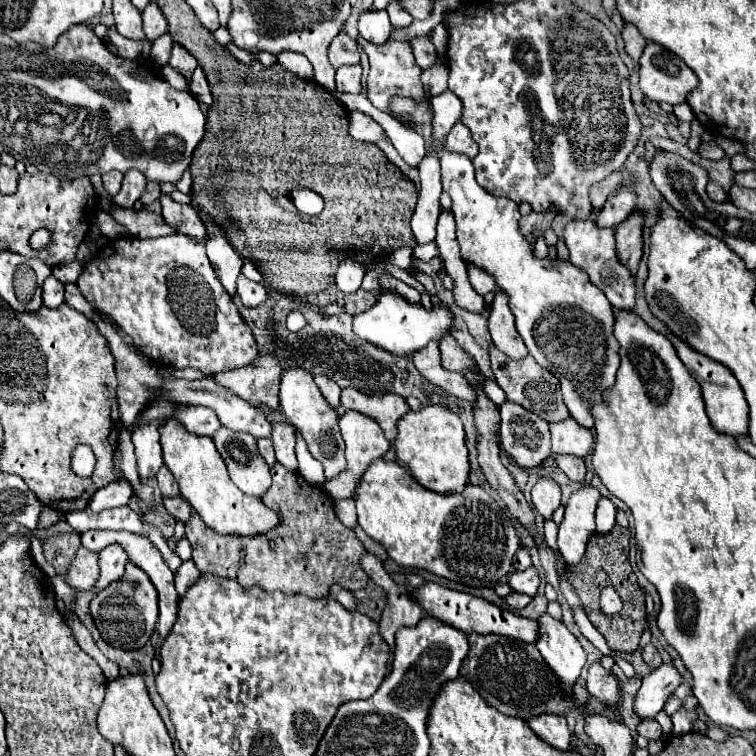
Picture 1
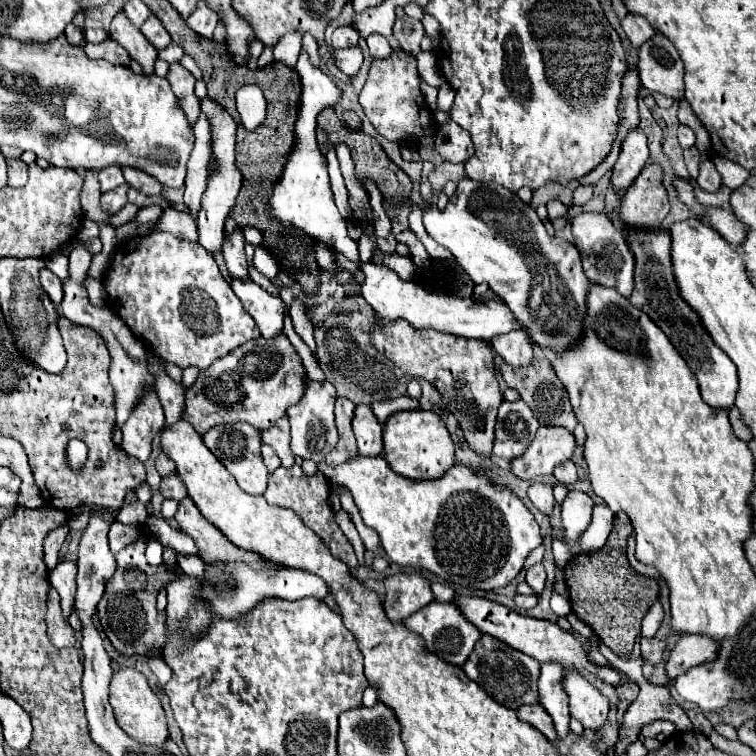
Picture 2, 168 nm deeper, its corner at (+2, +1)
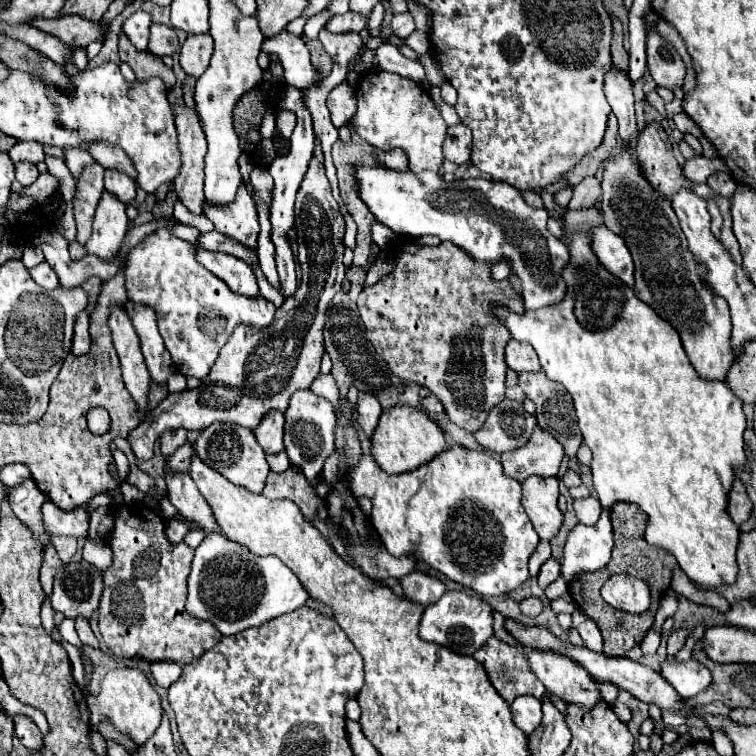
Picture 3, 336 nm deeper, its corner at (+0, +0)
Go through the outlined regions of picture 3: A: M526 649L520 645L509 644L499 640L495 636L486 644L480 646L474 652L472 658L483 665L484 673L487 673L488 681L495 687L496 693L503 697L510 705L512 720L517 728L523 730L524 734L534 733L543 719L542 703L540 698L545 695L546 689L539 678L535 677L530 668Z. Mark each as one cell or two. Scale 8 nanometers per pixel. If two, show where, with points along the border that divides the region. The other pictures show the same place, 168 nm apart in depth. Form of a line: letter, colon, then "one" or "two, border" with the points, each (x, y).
A: two, border (539, 699), (523, 694), (518, 696), (510, 705)

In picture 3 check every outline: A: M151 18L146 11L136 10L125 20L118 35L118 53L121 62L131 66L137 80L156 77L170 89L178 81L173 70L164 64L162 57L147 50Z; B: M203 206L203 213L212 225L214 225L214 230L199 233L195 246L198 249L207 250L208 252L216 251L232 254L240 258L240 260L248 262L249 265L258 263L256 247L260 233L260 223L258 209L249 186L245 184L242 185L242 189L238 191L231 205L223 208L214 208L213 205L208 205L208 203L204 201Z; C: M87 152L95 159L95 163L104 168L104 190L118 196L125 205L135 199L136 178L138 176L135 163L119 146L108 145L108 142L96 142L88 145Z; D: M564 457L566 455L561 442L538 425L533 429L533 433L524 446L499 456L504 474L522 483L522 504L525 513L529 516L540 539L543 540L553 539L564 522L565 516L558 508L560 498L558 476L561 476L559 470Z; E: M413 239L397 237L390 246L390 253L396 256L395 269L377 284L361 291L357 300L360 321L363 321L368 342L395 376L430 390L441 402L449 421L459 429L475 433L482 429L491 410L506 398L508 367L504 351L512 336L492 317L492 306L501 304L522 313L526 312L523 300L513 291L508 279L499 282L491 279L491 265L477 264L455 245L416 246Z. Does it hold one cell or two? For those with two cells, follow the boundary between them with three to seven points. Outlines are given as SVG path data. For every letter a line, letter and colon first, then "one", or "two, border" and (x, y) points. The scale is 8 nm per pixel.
A: two, border (121, 31), (126, 34), (128, 39), (138, 49), (146, 50)
B: two, border (214, 229), (217, 229), (224, 236), (235, 240), (245, 248), (255, 249)
C: two, border (104, 169), (114, 168), (122, 171), (135, 181)
D: two, border (557, 477), (534, 474), (529, 475), (521, 482)
E: one

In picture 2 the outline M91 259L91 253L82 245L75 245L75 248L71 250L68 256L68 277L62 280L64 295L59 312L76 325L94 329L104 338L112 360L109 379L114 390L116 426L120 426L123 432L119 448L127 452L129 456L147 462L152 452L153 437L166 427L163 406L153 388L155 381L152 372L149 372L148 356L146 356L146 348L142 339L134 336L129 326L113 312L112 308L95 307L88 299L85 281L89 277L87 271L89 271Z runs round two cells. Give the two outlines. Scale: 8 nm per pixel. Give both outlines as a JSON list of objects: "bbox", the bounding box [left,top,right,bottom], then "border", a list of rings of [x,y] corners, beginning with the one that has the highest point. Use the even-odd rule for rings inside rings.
[{"bbox":[59,245,155,426],"border":[[[75,245],[75,248],[71,250],[71,254],[68,256],[68,277],[62,280],[64,295],[59,312],[76,325],[84,325],[94,329],[104,338],[112,360],[109,379],[114,390],[116,426],[122,426],[125,421],[128,421],[133,408],[136,408],[136,404],[140,402],[140,397],[144,396],[147,388],[154,386],[155,381],[152,372],[149,372],[148,356],[146,356],[146,348],[142,339],[134,336],[133,332],[129,330],[129,326],[113,312],[112,308],[98,308],[91,305],[85,288],[91,259],[91,253],[82,245]]]},{"bbox":[119,387,165,462],"border":[[[153,387],[147,388],[140,402],[133,408],[128,421],[120,426],[123,438],[119,446],[129,456],[147,462],[152,452],[152,441],[155,435],[165,426],[163,406],[159,402]]]}]

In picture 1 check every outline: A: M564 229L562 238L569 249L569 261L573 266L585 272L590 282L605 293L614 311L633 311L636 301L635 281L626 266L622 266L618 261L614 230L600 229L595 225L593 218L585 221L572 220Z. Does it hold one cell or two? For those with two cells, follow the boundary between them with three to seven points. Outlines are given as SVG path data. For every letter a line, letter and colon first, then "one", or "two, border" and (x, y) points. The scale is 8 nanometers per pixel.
A: one

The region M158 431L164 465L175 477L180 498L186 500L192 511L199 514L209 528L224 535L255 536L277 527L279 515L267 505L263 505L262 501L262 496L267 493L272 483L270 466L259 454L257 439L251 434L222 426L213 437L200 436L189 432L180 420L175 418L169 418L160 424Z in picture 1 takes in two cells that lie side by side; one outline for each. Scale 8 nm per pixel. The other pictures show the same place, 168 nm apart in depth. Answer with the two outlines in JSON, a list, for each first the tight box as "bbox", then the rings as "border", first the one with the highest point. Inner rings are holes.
[{"bbox":[158,418,279,536],"border":[[[175,418],[160,424],[158,431],[164,465],[175,477],[180,498],[186,500],[209,528],[224,535],[255,536],[277,527],[279,515],[263,505],[262,498],[245,495],[231,480],[212,437],[189,432]]]},{"bbox":[212,426,272,498],"border":[[[222,426],[212,440],[234,484],[245,495],[262,498],[271,486],[272,476],[270,466],[258,452],[257,439]]]}]

